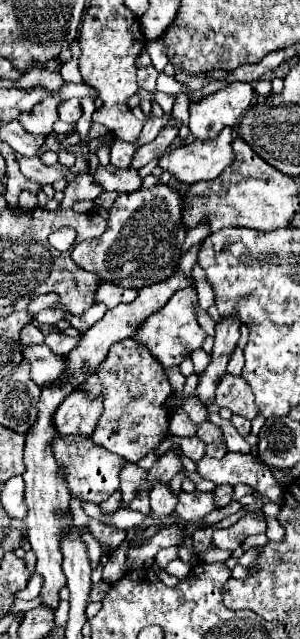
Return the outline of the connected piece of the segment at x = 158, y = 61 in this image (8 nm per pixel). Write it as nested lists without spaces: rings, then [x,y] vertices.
[[[161,37],[159,39],[153,39],[153,41],[147,41],[147,51],[153,59],[153,65],[157,71],[163,71],[164,67],[169,63],[169,57],[165,57],[165,43],[161,43]]]

